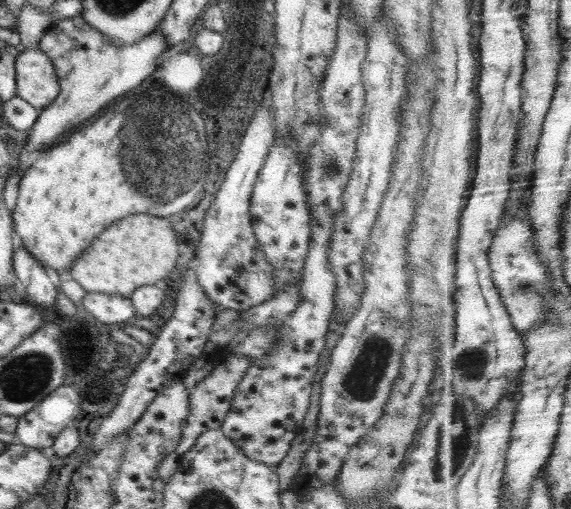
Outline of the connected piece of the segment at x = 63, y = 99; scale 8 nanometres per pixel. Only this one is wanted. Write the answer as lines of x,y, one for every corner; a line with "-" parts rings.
82,16
53,21
36,48
42,50
54,63
59,93
54,101
42,109
36,123
26,135
22,146
30,152
42,152
46,146
50,148
58,144
58,140
76,130
76,124
92,118
108,102
116,100
114,96
124,94
144,82
156,70
160,56
170,50
166,37
156,29
132,44
117,46
110,40
104,40
102,33
86,24

